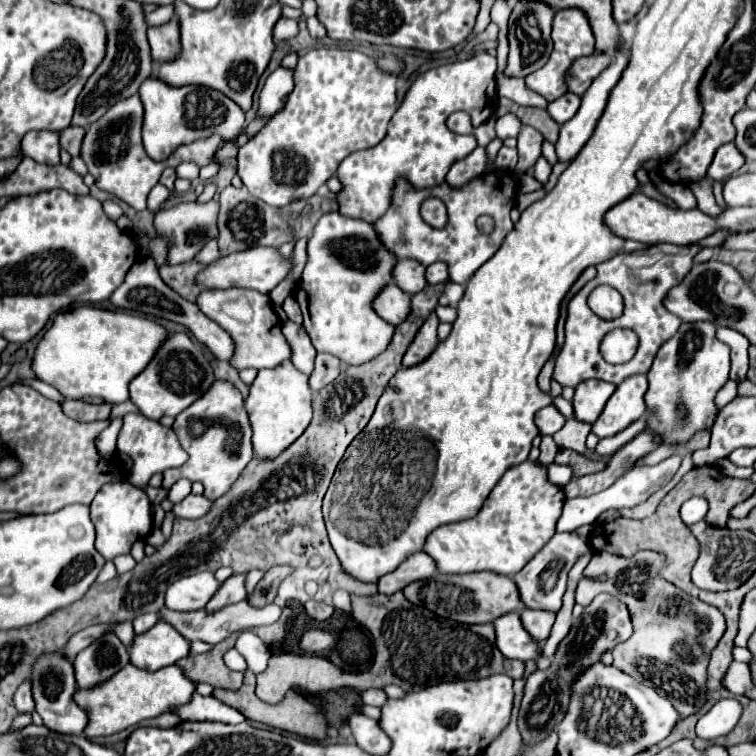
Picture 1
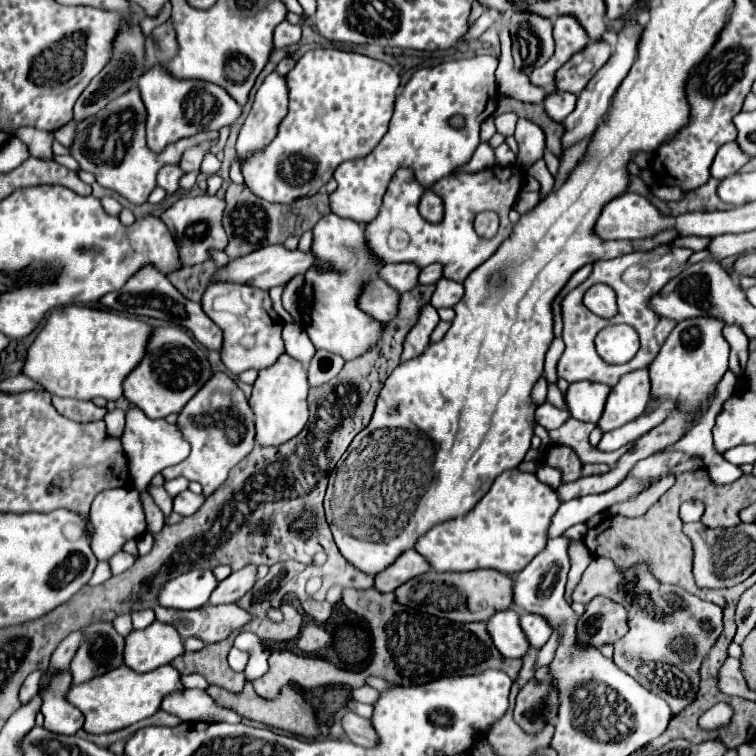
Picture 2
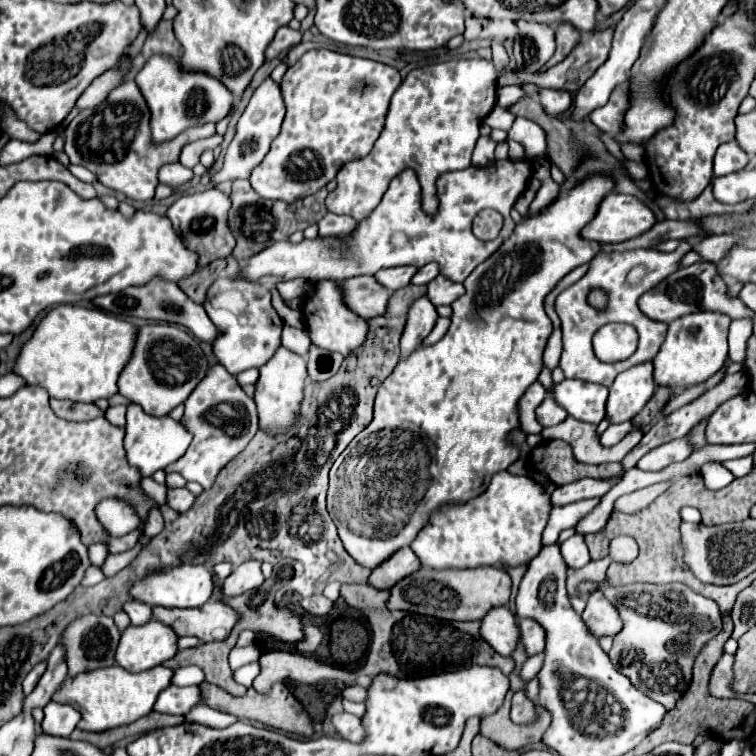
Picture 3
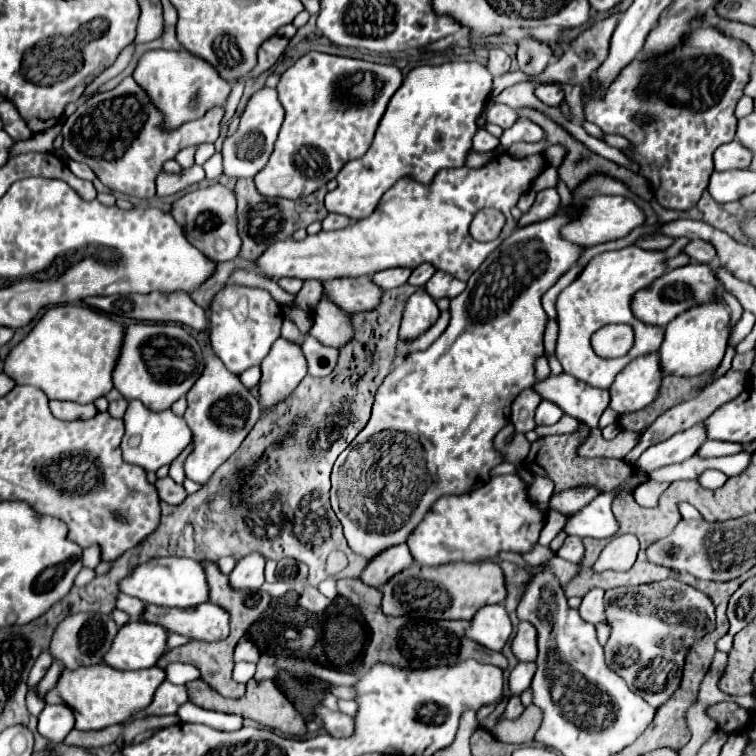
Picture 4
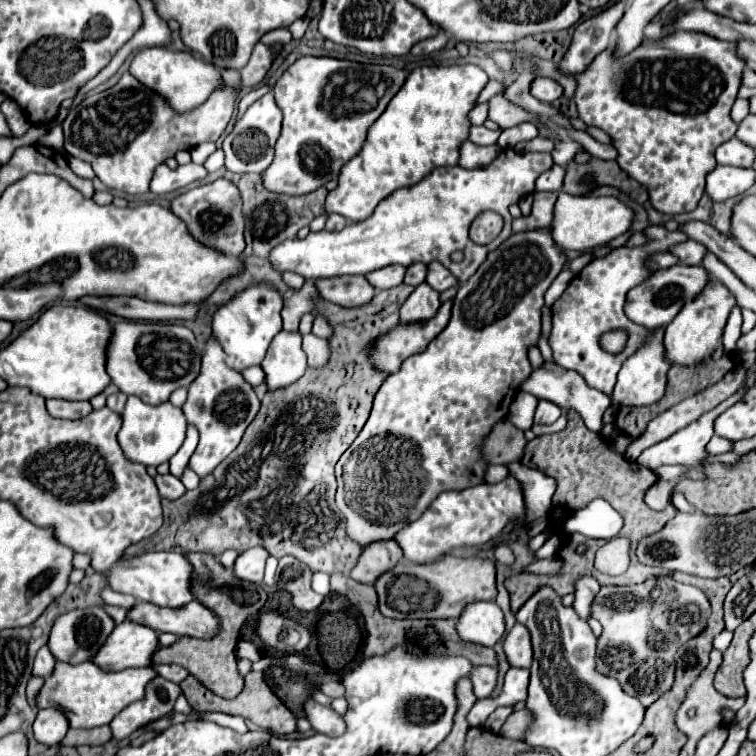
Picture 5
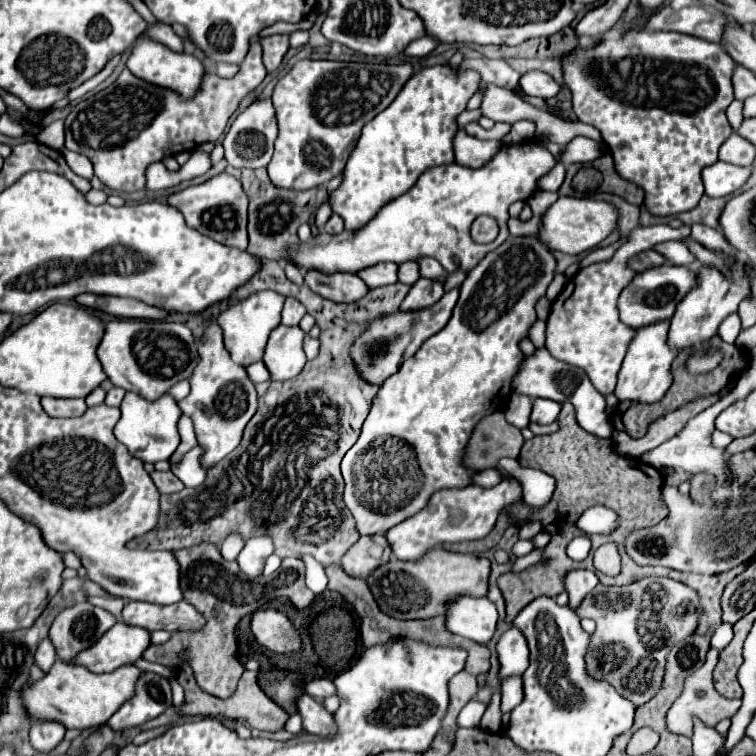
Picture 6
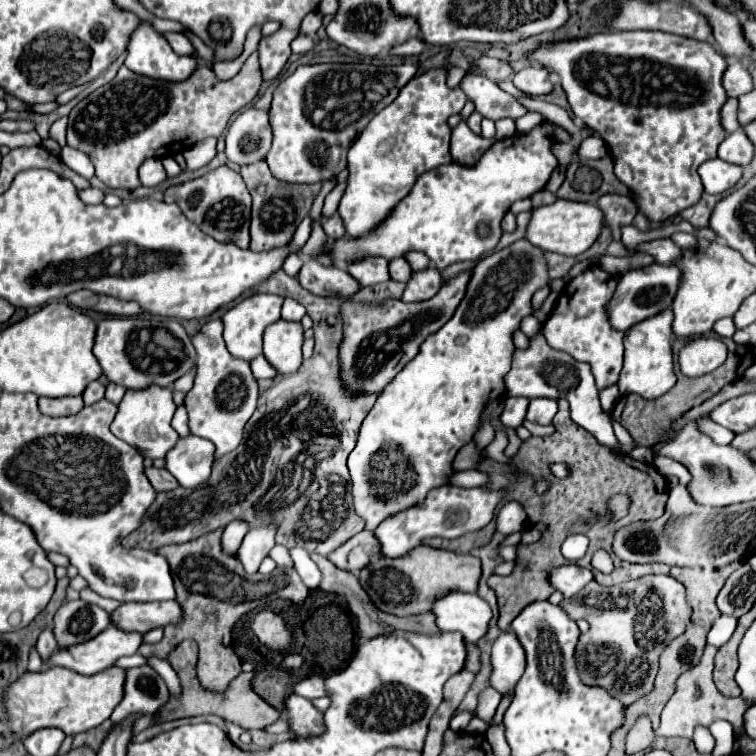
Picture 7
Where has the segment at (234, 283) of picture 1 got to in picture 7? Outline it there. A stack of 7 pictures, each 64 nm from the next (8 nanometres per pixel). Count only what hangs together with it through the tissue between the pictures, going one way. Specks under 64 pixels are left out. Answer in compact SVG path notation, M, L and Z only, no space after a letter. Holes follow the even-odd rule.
M540 124L524 136L512 136L496 142L476 166L452 162L430 170L418 178L410 194L396 204L396 208L376 226L376 230L362 238L344 236L338 240L328 240L324 254L330 258L332 266L348 266L350 262L362 258L404 258L408 252L416 250L424 252L440 272L454 262L476 262L498 246L504 234L502 218L506 216L510 204L530 198L546 186L552 170L558 166L550 150L552 144L552 124ZM478 222L490 224L490 238L480 238L474 232Z

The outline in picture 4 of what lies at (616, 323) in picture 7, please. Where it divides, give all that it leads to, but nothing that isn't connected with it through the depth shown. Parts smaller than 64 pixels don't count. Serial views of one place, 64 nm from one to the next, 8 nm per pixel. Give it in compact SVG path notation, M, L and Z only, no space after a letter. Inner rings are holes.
M694 262L694 264L666 272L662 278L652 282L648 288L640 290L632 300L632 310L646 324L666 326L676 316L680 316L684 310L698 306L698 302L712 302L718 298L720 298L720 282L716 278L714 268L710 264Z

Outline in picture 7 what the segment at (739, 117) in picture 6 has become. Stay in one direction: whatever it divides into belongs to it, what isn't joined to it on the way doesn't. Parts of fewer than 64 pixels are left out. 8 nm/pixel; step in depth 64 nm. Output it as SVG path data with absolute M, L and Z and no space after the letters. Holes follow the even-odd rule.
M728 98L728 102L722 108L722 124L726 128L726 132L734 132L740 128L738 122L738 100L736 98Z

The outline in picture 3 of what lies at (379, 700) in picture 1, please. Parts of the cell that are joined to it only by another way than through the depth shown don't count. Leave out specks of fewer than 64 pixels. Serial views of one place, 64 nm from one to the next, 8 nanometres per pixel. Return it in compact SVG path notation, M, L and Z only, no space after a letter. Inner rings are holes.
M348 686L346 690L342 690L342 696L352 702L364 702L368 696L368 690L362 686Z

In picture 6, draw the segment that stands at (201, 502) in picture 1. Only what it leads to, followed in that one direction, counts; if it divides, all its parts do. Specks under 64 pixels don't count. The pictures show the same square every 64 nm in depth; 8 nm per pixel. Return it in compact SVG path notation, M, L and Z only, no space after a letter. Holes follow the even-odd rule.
M152 472L150 474L156 488L160 490L160 494L176 494L184 488L184 484L180 484L180 480L176 480L176 476L172 472Z

